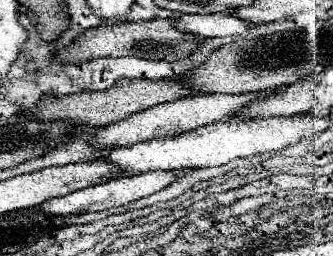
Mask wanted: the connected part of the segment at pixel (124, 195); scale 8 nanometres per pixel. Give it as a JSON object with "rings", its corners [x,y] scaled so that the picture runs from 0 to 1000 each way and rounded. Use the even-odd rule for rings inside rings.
{"rings":[[[480,668],[480,676],[426,676],[426,684],[402,684],[402,691],[354,691],[354,699],[336,699],[324,715],[276,723],[276,730],[204,754],[192,770],[150,777],[150,785],[126,793],[120,809],[102,809],[102,816],[126,816],[126,832],[144,832],[144,840],[246,840],[246,832],[312,824],[312,816],[330,816],[342,801],[378,801],[390,785],[444,770],[480,738],[492,738],[498,723],[511,723],[529,691],[535,691],[535,668]]]}

